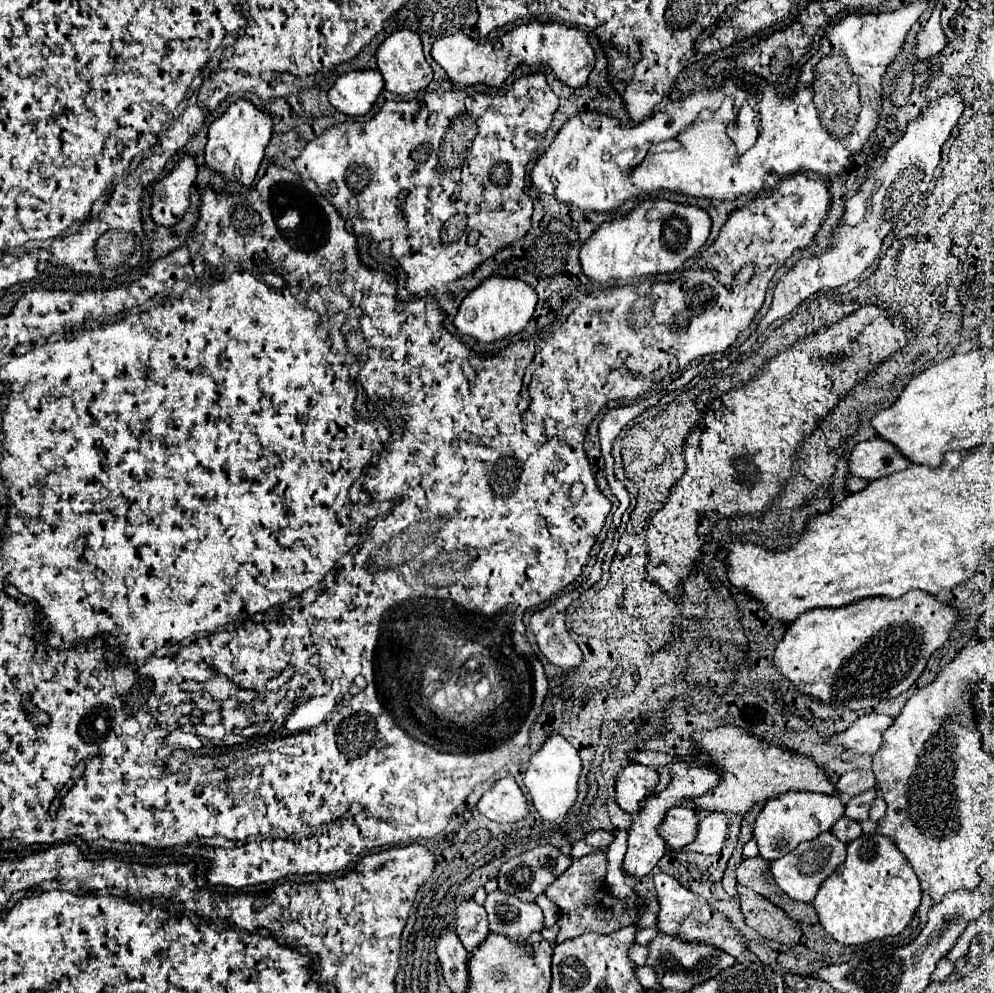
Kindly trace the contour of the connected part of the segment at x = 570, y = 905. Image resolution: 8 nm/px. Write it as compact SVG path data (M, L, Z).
M592 851L586 857L574 859L572 865L544 891L544 895L560 909L558 917L558 939L556 943L562 943L566 939L574 939L586 931L596 933L614 933L620 927L628 927L640 919L640 913L644 911L644 905L640 905L636 899L626 897L618 899L612 891L608 891L604 879L606 879L608 859L606 851Z

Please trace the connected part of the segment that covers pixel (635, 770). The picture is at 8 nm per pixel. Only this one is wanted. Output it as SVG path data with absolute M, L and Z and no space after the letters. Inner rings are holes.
M630 763L618 773L616 779L616 803L630 815L642 811L642 801L656 789L660 777L654 769L640 763Z

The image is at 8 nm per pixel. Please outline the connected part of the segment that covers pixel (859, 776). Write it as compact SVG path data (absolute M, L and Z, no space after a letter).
M856 769L856 771L850 771L850 773L844 773L838 783L836 783L838 791L844 795L844 799L850 799L854 795L860 795L872 787L876 787L876 779L874 779L874 773L872 771L866 771L866 769Z

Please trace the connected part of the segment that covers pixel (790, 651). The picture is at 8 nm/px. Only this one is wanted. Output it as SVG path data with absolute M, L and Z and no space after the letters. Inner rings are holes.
M908 591L898 599L858 599L850 607L810 609L790 623L774 651L774 665L802 693L832 707L868 709L908 691L922 675L930 655L940 649L960 621L960 609L938 601L924 591Z

